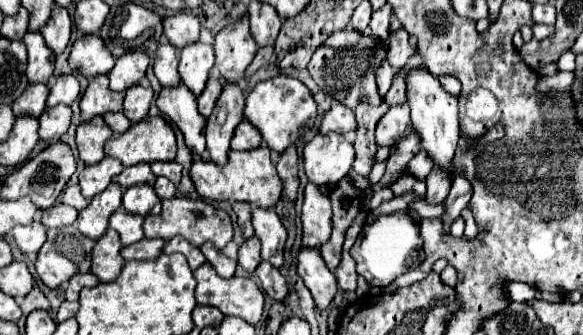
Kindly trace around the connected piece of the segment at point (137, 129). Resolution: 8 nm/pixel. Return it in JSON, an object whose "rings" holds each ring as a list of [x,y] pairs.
{"rings":[[[146,117],[122,135],[112,135],[104,145],[106,155],[122,161],[124,167],[176,157],[176,137],[164,117]]]}

